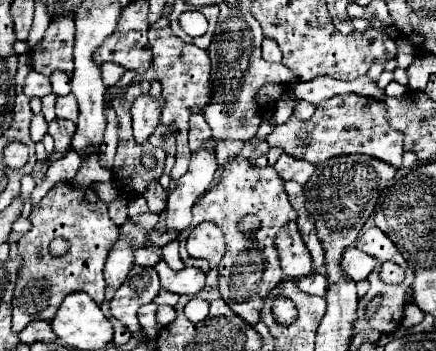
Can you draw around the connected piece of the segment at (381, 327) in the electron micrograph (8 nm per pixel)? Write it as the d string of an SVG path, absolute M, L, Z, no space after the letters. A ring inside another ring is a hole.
M407 267L405 269L405 281L401 285L387 285L379 279L379 271L371 271L369 275L369 291L371 295L365 297L375 297L375 293L383 293L383 305L381 309L371 317L371 319L363 319L363 309L367 305L369 299L359 299L357 305L357 320L353 324L353 332L359 332L375 329L381 335L389 335L395 333L397 329L401 329L401 319L403 319L403 309L405 309L405 291L407 287L413 283L413 271Z

